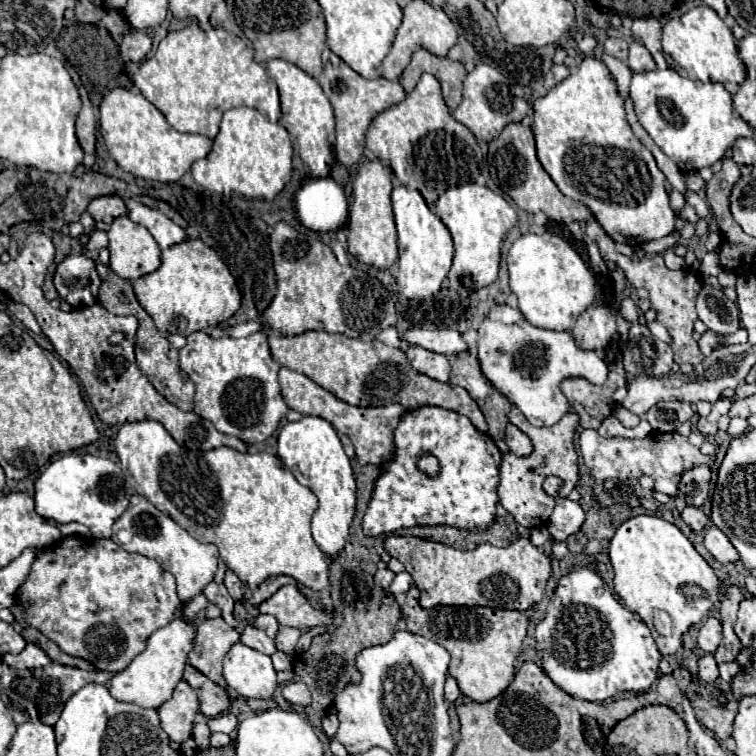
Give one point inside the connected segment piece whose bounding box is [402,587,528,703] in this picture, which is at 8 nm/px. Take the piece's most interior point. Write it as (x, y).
(484, 643)

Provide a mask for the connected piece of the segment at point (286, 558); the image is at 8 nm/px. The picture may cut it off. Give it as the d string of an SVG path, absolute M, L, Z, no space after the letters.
M158 421L124 423L116 437L116 453L126 473L128 487L144 495L162 513L170 515L196 541L214 543L222 561L242 579L242 583L256 587L270 575L290 575L300 585L322 591L328 583L328 557L316 545L310 533L310 519L318 509L316 495L300 485L292 471L270 453L240 453L230 447L212 451L192 451L178 445L172 435Z

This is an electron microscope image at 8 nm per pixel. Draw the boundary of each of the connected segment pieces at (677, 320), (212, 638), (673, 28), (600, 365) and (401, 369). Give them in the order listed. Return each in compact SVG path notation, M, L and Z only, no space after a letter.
M590 219L586 223L586 235L598 243L600 247L600 253L602 253L602 259L604 261L614 261L624 273L626 273L626 279L632 287L640 289L648 289L650 293L650 301L652 301L652 309L658 313L658 321L662 325L668 327L670 335L672 335L672 351L674 354L674 361L680 365L680 363L690 363L690 365L698 365L704 359L704 355L700 353L698 349L698 343L692 339L692 331L694 331L694 323L698 319L696 315L696 309L694 309L694 303L696 303L696 295L698 295L698 289L700 289L700 281L696 277L696 273L688 271L688 269L680 269L680 271L672 271L664 265L664 259L660 255L656 257L650 257L650 259L630 259L630 257L624 257L616 251L616 243L604 233L604 229L598 225L596 219Z
M222 617L205 619L196 629L196 645L188 659L200 673L230 693L222 677L222 659L240 639L240 633Z
M700 5L690 9L678 19L670 19L664 25L662 35L662 49L664 55L670 59L670 67L688 79L700 79L700 81L718 81L718 83L744 83L746 69L744 63L738 57L734 35L728 29L728 25L716 15L714 9L708 5Z
M492 307L482 321L478 335L478 361L482 373L492 387L504 393L504 397L524 413L528 423L536 427L552 427L564 413L574 411L560 391L560 381L568 377L584 377L592 383L607 381L608 365L596 351L580 349L570 331L550 331L530 325L516 307Z
M306 331L296 337L268 337L270 353L280 365L304 373L320 387L334 393L338 399L360 405L360 407L380 407L390 403L400 403L408 411L418 407L442 407L466 415L480 433L486 433L486 421L478 405L472 401L466 389L454 387L450 383L432 381L424 373L416 373L400 349L388 347L380 341L360 341L344 335L330 335L326 331Z

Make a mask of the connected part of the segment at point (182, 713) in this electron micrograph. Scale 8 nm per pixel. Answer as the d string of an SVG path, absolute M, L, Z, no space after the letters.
M180 681L174 689L172 699L160 705L158 709L162 729L178 745L184 743L188 737L192 737L196 713L198 713L198 697L196 691L186 681Z

